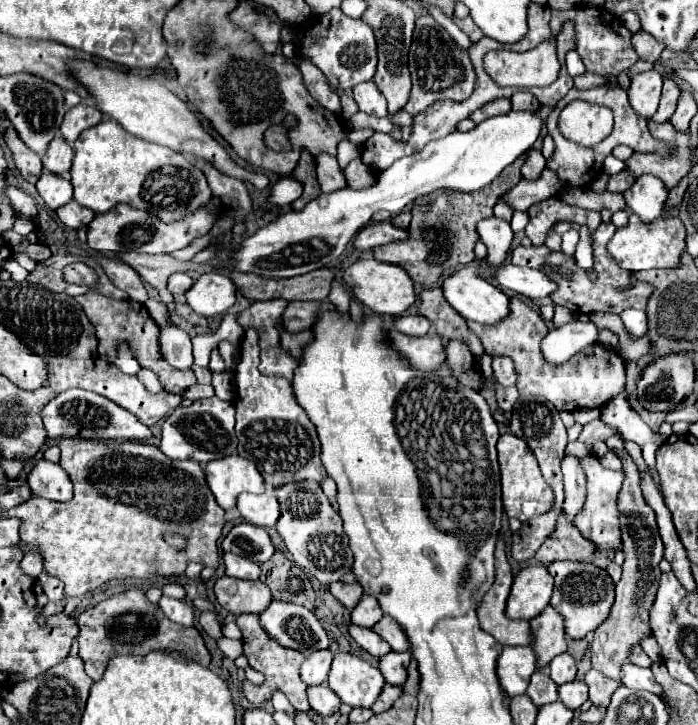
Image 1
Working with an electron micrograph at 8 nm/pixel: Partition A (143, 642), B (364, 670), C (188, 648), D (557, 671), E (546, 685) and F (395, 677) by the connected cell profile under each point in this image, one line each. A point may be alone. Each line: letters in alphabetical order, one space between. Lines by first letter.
A C
B
D
E
F

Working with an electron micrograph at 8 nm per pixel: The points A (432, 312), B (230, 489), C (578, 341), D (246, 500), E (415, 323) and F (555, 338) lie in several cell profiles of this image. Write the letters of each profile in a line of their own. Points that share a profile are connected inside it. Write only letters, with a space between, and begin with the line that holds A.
A
B
C F
D
E

